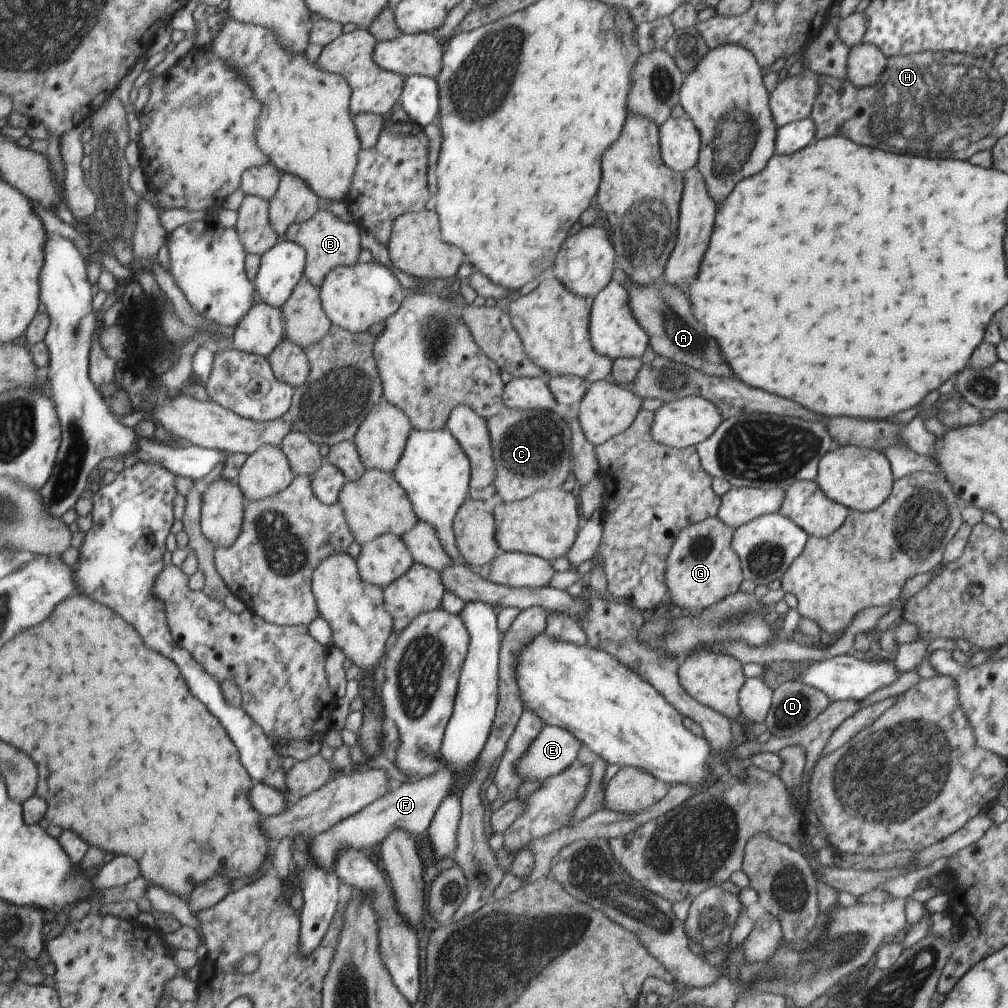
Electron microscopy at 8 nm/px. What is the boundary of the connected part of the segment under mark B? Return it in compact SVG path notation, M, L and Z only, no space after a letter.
M320 208L308 221L297 223L285 234L285 238L298 242L307 251L307 266L304 276L318 287L323 286L327 276L340 266L353 266L359 256L359 228L352 222L344 222L333 212Z

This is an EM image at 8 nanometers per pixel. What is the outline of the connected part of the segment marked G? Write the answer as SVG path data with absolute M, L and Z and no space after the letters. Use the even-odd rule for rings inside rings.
M716 516L680 530L668 554L664 572L668 587L666 600L677 610L696 614L738 591L742 570L739 568L739 556L732 549L733 536L735 530Z

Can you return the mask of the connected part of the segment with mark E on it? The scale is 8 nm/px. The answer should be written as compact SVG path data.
M543 724L524 754L516 760L514 770L522 781L542 781L569 767L580 746L565 729Z

